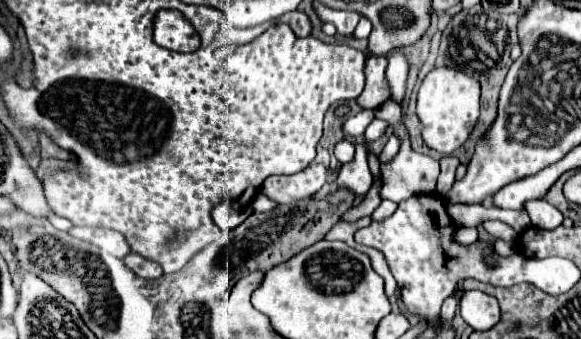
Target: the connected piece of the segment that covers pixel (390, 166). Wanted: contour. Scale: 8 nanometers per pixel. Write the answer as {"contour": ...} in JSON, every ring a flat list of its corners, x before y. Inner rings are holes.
{"contour":[[404,136,398,156,380,164,380,198,400,204,410,196,428,194,436,188,438,174,438,162,414,152,410,148,410,140]]}

